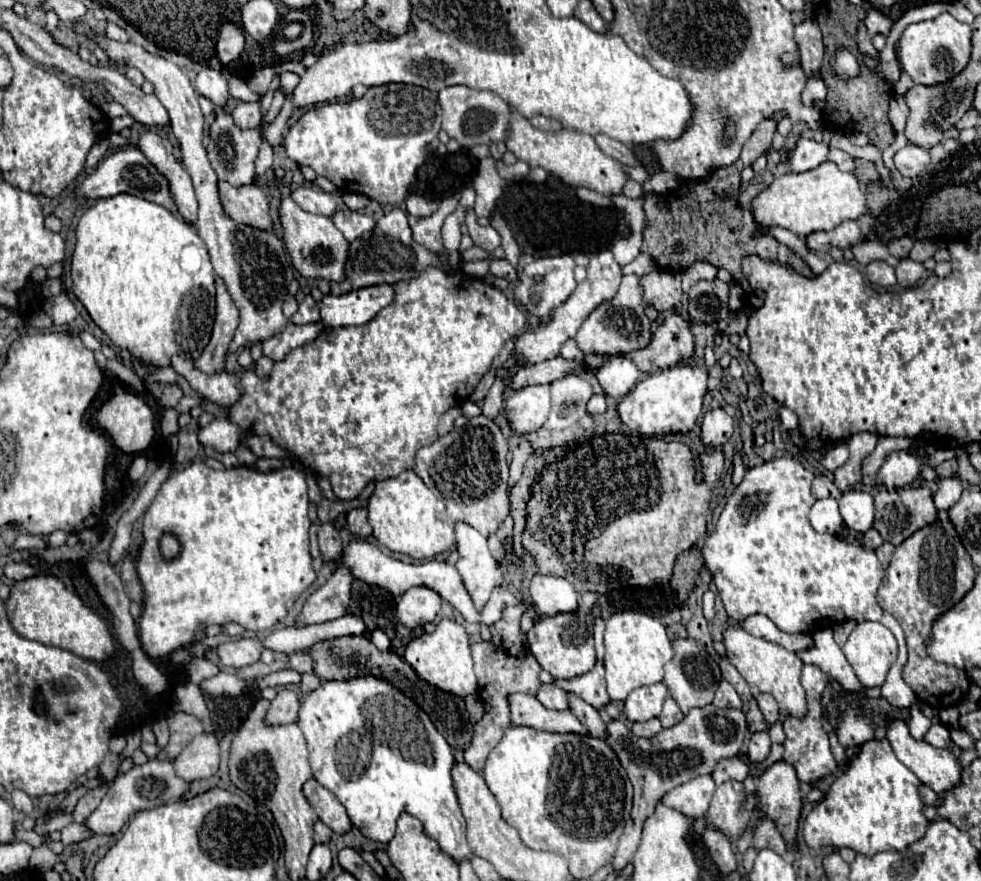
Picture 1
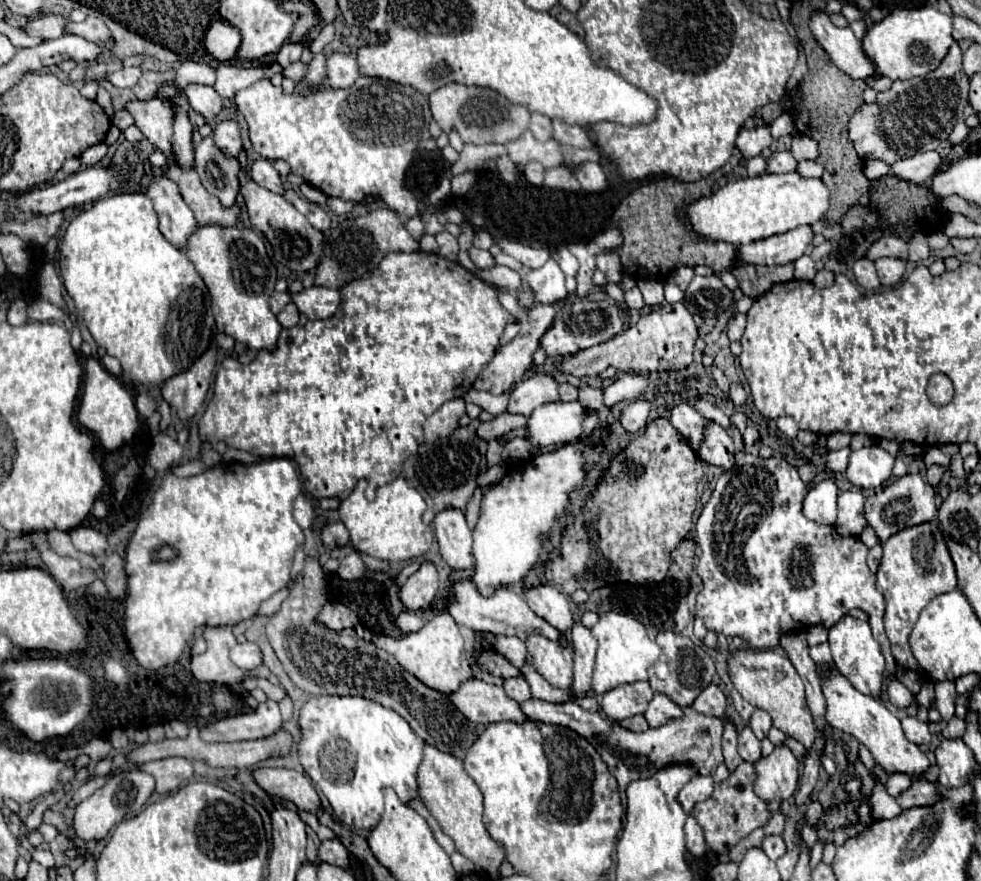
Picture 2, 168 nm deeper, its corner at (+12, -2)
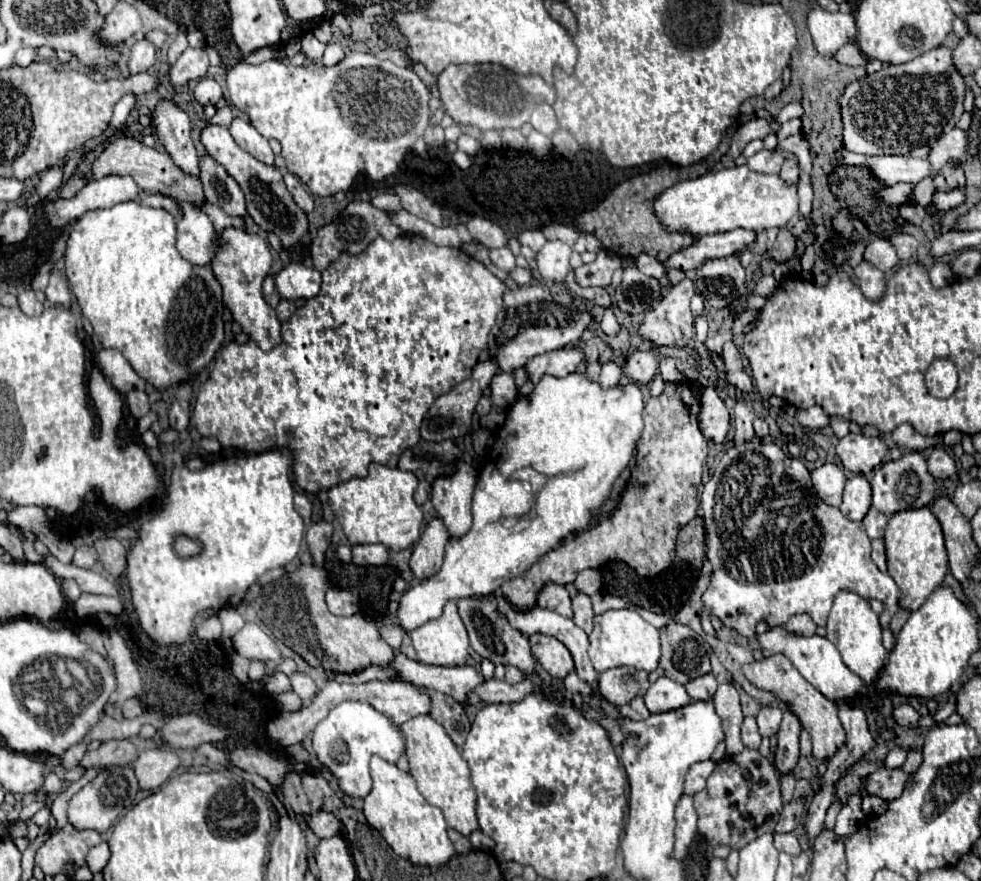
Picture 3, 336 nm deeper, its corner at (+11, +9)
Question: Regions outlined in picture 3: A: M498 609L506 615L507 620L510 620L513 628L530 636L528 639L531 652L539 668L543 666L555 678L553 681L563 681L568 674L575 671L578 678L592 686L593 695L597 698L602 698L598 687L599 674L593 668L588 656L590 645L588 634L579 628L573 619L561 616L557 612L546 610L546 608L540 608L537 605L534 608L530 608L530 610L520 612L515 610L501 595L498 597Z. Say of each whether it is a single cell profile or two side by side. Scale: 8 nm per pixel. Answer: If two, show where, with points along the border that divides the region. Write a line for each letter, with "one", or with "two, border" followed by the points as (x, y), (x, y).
A: two, border (530, 636), (537, 632), (556, 637), (568, 650), (573, 661), (574, 670)

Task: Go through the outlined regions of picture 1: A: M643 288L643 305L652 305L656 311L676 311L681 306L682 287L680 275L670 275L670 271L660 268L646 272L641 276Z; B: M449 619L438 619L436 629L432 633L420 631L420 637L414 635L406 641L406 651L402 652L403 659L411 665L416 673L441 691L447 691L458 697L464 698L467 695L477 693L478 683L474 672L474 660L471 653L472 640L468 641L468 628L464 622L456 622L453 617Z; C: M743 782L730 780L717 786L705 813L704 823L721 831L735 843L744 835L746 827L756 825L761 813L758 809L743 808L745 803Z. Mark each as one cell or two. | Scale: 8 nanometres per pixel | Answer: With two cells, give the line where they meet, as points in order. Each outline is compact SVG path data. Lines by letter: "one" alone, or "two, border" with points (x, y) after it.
A: one
B: one
C: one

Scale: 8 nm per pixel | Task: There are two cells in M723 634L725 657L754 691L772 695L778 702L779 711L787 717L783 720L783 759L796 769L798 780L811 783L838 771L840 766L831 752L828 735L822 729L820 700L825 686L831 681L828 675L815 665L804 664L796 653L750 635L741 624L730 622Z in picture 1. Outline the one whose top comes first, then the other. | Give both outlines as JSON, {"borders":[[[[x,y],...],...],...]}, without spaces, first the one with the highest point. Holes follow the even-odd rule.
{"borders":[[[[730,622],[723,634],[725,657],[736,667],[748,686],[754,691],[772,695],[778,702],[779,711],[787,718],[801,718],[807,715],[807,695],[801,683],[802,668],[805,664],[796,653],[790,653],[769,640],[750,635],[741,624]]],[[[803,665],[801,683],[807,695],[807,715],[801,718],[789,716],[783,720],[785,734],[783,759],[796,769],[800,782],[811,783],[818,781],[818,779],[826,777],[826,775],[829,776],[840,769],[831,752],[828,735],[822,729],[822,705],[820,705],[820,700],[825,686],[830,681],[828,675],[815,667],[815,665]]]]}

